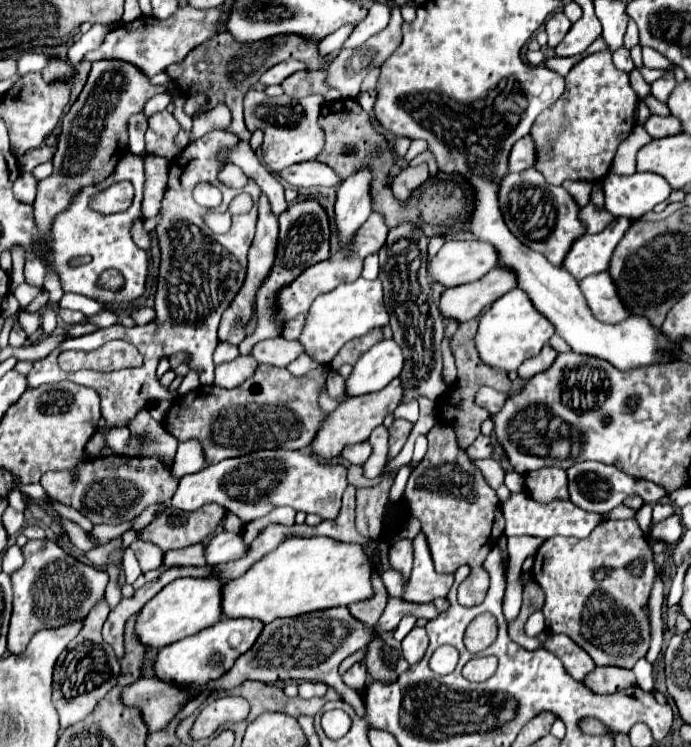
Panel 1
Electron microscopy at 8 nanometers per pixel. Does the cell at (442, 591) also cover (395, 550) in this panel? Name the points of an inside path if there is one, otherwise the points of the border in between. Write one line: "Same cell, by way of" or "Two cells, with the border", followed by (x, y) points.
Two cells, with the border (406, 581), (410, 578), (413, 569), (413, 540)

